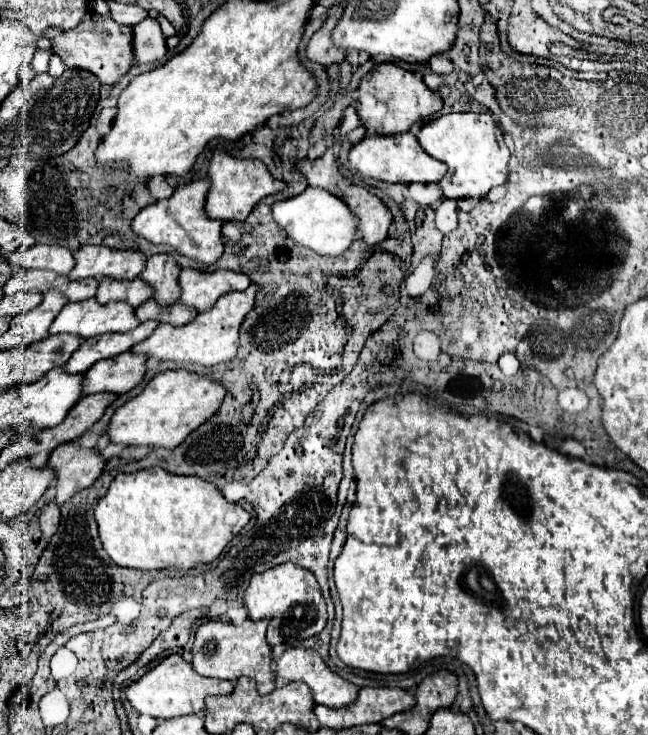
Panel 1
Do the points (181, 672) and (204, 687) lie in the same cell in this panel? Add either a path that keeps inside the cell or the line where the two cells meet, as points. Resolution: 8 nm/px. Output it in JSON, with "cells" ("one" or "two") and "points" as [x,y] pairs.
{"cells":"one","points":[[188,686]]}

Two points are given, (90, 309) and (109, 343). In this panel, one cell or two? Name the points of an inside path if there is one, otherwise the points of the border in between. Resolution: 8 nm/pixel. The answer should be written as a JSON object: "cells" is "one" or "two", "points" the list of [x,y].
{"cells":"two","points":[[82,341],[108,333],[129,333],[129,330],[134,330],[140,323]]}

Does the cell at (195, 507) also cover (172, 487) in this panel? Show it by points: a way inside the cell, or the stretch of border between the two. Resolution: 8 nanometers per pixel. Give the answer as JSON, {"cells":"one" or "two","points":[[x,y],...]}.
{"cells":"one","points":[[182,495]]}

